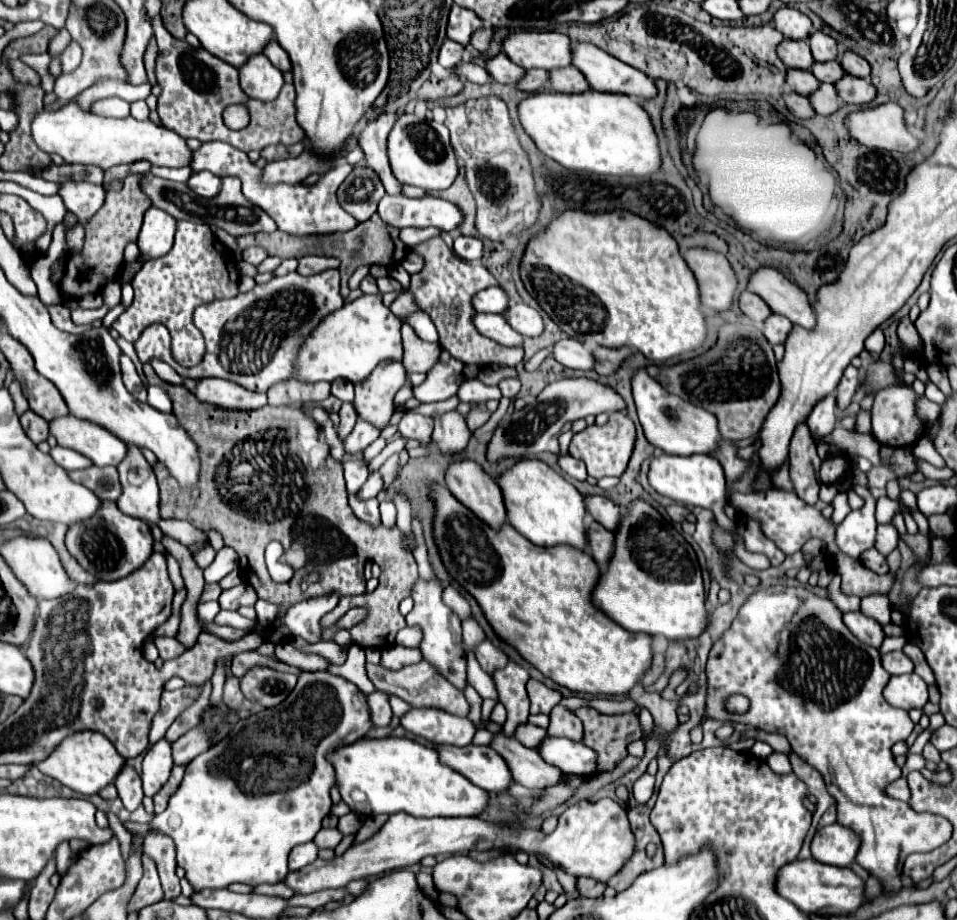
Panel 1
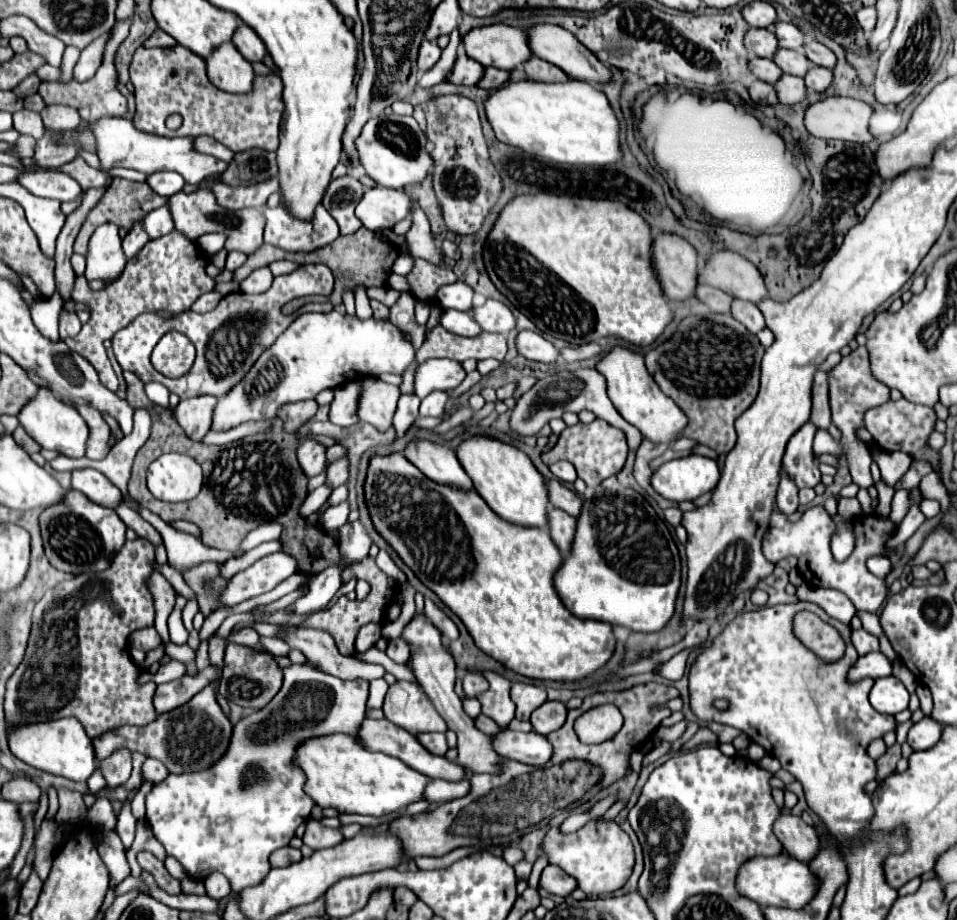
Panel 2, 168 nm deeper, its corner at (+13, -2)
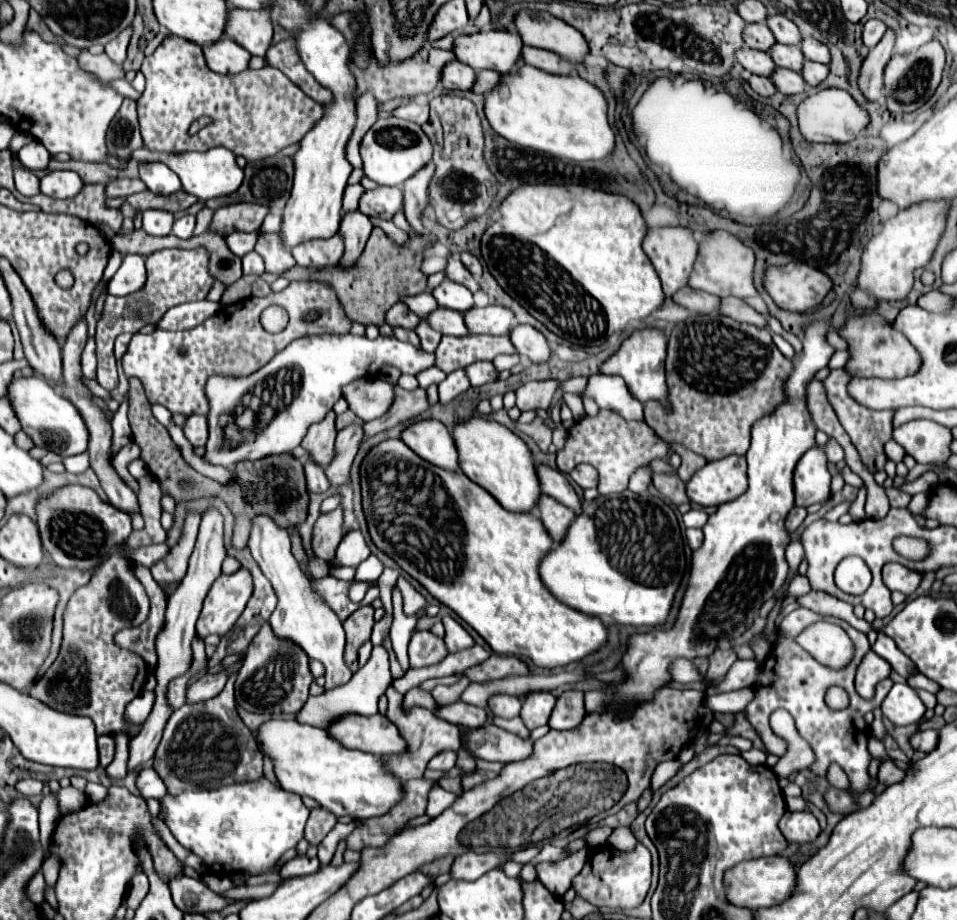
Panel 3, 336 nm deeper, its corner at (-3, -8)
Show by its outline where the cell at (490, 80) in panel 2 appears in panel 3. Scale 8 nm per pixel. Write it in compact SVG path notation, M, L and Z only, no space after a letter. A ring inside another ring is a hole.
M492 70L478 72L478 78L476 78L476 84L474 84L472 92L476 92L476 94L488 94L490 88L496 86L500 80L502 80L502 74L498 74L498 72L492 72Z

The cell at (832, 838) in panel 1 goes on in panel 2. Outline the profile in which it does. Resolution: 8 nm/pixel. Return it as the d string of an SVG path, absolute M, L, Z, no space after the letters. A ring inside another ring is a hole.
M782 812L780 818L774 822L774 834L782 842L784 850L802 862L812 860L818 852L818 834L800 816Z

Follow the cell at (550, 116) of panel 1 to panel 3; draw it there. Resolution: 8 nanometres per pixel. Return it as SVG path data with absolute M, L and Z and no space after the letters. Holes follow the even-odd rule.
M532 66L502 76L500 84L488 92L484 104L486 118L494 132L506 140L564 160L602 160L616 148L616 134L608 122L608 102L602 90L580 76L548 76Z

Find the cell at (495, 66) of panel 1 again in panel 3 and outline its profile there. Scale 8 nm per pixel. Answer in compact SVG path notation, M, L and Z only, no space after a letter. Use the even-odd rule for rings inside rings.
M454 60L448 64L442 72L442 84L446 90L472 90L476 82L474 68L468 68L468 64L462 64Z

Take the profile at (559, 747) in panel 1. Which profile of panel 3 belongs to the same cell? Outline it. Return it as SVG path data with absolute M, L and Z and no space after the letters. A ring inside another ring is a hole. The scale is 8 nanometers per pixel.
M488 724L480 730L470 730L468 750L478 758L506 764L530 758L534 754L534 742Z

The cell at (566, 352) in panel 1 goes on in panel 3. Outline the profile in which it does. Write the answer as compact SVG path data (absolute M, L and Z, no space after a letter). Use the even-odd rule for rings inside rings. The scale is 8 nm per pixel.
M518 324L512 328L510 332L512 344L516 346L518 354L528 356L532 362L548 362L554 354L550 342L544 338L542 332L538 332L532 326L526 324Z

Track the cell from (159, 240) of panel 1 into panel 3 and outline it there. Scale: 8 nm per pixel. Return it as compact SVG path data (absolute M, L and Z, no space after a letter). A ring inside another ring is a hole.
M184 214L180 216L174 226L172 226L172 234L182 238L182 240L188 240L192 236L192 230L194 230L194 224L196 224L196 218L192 214Z

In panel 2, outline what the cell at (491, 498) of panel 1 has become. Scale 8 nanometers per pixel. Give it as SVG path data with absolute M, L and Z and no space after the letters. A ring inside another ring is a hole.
M416 440L406 444L404 456L430 480L438 484L458 486L462 490L472 488L472 480L460 466L456 454L446 444L434 444L430 440Z

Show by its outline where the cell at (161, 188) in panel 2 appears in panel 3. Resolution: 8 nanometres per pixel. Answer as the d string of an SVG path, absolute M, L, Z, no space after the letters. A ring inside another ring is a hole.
M140 164L140 180L154 194L170 196L182 190L180 178L166 164Z

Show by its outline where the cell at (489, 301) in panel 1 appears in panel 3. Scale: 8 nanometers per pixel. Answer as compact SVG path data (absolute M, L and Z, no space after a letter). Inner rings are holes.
M444 280L438 288L434 288L432 294L442 308L450 308L450 310L458 310L458 312L468 312L470 308L474 308L472 292L458 282Z

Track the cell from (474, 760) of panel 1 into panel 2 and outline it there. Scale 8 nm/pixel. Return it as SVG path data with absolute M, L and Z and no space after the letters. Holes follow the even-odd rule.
M364 718L362 726L360 726L360 734L356 738L360 738L360 742L364 742L364 746L368 746L368 750L380 750L384 754L392 754L394 758L400 758L406 766L412 766L414 770L418 770L420 774L424 774L428 778L442 778L442 780L458 782L464 776L464 768L462 766L458 766L456 762L448 762L442 756L430 754L428 750L424 750L424 746L420 746L416 736L412 736L404 728L392 724L390 720L370 720L370 718Z

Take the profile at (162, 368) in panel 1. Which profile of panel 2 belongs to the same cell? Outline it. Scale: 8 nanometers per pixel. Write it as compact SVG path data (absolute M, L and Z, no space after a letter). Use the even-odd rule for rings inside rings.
M158 382L146 384L146 396L148 396L148 400L152 400L156 406L168 408L168 396L170 396L170 392L168 392L168 388L160 386Z

